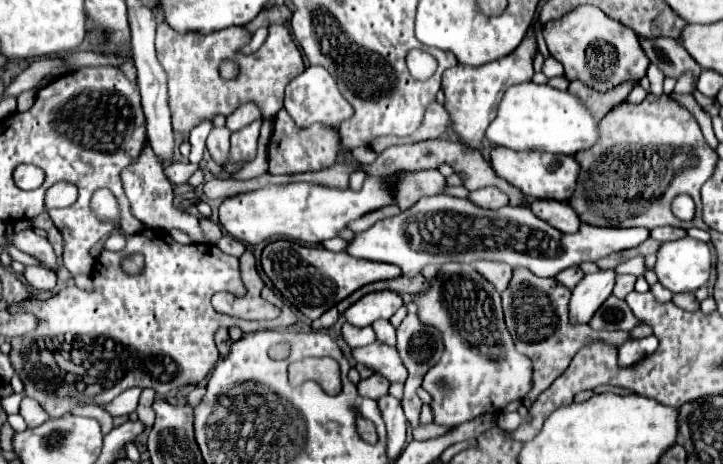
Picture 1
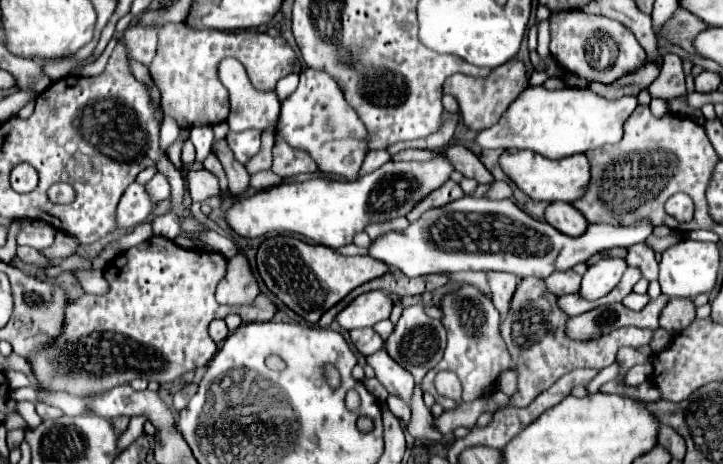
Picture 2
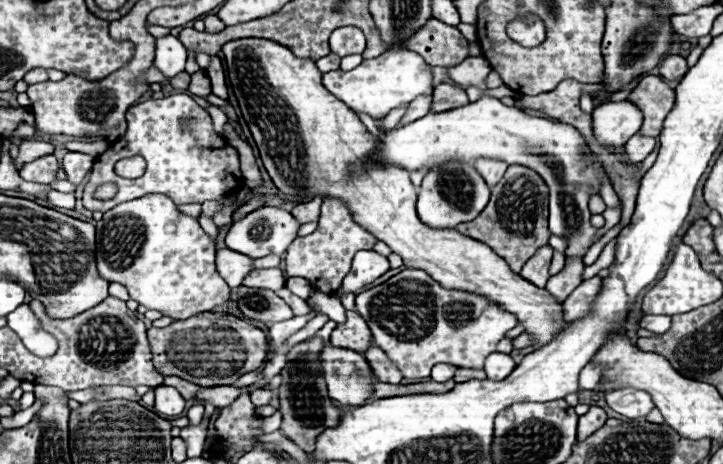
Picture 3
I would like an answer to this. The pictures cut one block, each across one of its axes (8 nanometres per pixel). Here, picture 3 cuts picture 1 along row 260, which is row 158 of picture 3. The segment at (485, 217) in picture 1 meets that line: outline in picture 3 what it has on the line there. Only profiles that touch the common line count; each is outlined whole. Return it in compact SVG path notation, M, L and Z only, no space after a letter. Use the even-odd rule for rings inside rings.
M482 96L470 106L458 108L458 122L432 122L432 116L426 114L424 118L382 134L382 144L374 154L376 160L402 166L410 172L424 166L434 168L450 158L472 162L482 156L502 158L508 164L530 166L546 180L550 188L550 232L554 236L568 238L564 252L566 258L582 258L599 240L596 236L598 229L591 225L591 217L584 217L584 212L590 188L594 188L594 192L600 190L600 182L594 174L600 162L588 150L582 134L570 124L528 116L518 108L504 106L498 98ZM584 154L588 154L588 158Z

